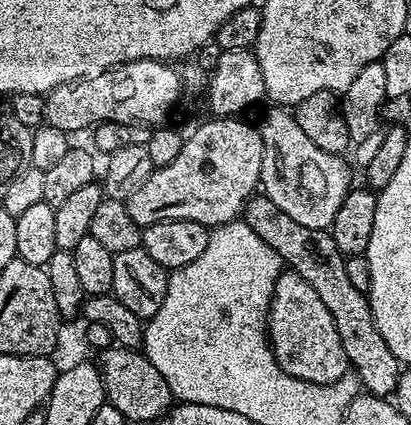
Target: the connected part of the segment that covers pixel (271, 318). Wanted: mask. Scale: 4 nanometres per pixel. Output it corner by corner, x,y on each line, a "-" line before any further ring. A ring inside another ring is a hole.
283,271
278,276
278,285
266,315
266,332
270,349
283,373
308,383
327,385
336,383
348,371
344,343
340,343
328,307
324,307
313,287
293,271

